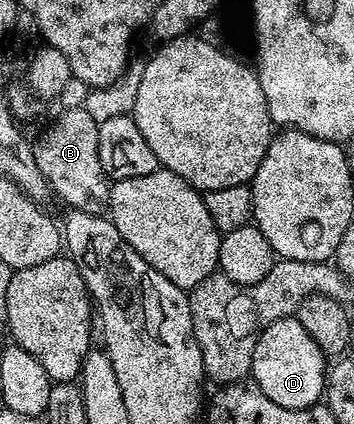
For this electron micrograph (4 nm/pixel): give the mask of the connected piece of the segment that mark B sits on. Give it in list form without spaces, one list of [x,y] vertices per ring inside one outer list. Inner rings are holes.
[[[87,107],[62,110],[59,117],[43,130],[42,134],[33,141],[34,160],[38,168],[47,178],[49,189],[65,203],[68,208],[81,210],[82,213],[103,215],[107,211],[110,182],[102,170],[98,159],[98,128],[99,121],[87,110]]]

